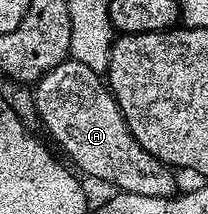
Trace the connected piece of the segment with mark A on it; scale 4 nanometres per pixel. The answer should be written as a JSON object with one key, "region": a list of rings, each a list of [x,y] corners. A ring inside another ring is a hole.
{"region":[[[62,61],[34,82],[33,94],[38,124],[47,128],[48,135],[59,144],[58,152],[84,178],[96,177],[107,185],[115,185],[111,187],[116,190],[133,195],[176,196],[172,166],[149,155],[133,139],[106,80],[85,67],[85,63]]]}

